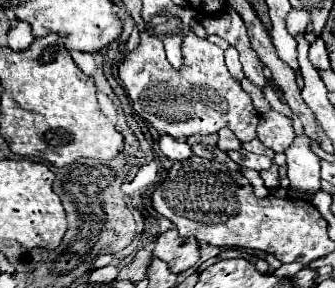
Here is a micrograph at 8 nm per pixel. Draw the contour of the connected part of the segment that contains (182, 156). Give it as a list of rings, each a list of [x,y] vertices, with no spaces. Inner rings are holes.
[[[161,136],[159,148],[161,148],[161,152],[169,160],[177,160],[177,162],[183,162],[183,160],[187,160],[193,154],[191,152],[191,146],[187,142],[179,142],[179,140],[171,138],[171,136]]]

